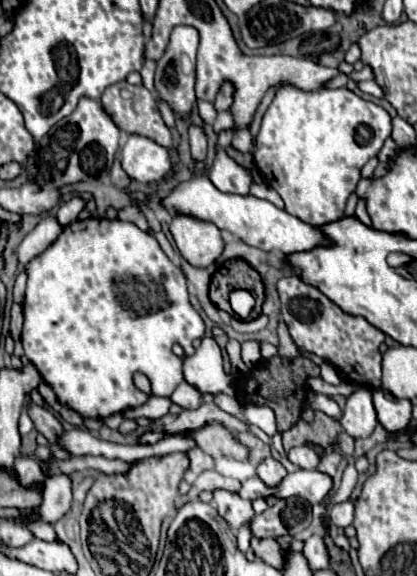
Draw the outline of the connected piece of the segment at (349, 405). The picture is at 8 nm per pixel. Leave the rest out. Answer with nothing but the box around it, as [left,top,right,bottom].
[341,387,377,437]

